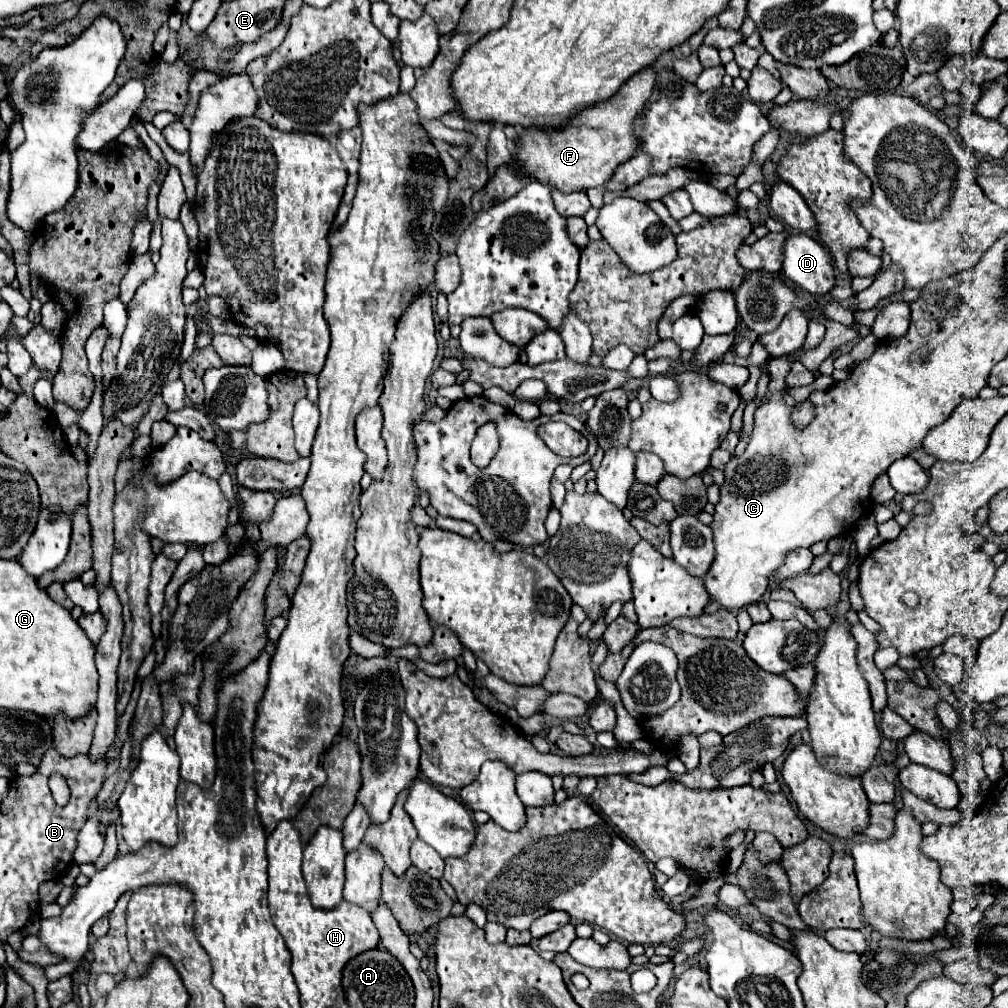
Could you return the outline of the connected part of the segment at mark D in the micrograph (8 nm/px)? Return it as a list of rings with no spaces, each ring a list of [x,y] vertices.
[[[790,236],[784,246],[782,274],[810,294],[830,294],[836,286],[834,266],[824,246],[808,236]]]

